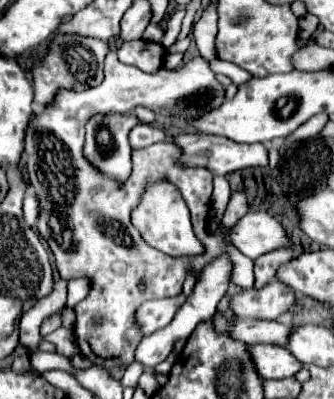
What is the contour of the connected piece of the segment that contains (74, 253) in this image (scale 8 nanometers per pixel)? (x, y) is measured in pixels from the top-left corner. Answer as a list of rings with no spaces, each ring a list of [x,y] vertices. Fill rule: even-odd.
[[[110,50],[104,60],[104,80],[100,86],[84,90],[84,92],[66,90],[66,88],[58,90],[54,100],[44,106],[44,112],[34,114],[30,126],[26,128],[24,152],[28,156],[28,164],[26,164],[28,184],[34,188],[36,198],[38,198],[38,208],[40,208],[36,228],[38,228],[40,236],[48,242],[48,246],[54,254],[54,262],[56,262],[56,270],[58,270],[60,278],[64,278],[64,280],[88,278],[92,282],[90,294],[76,306],[78,318],[74,324],[74,332],[76,332],[80,354],[84,358],[92,360],[92,364],[110,370],[110,374],[114,374],[116,378],[124,376],[126,368],[134,360],[134,350],[144,336],[140,332],[138,322],[136,322],[136,310],[142,302],[154,300],[154,298],[174,298],[174,296],[182,294],[182,284],[184,284],[188,272],[192,270],[192,274],[198,280],[204,266],[214,262],[214,258],[218,258],[222,254],[230,256],[230,262],[232,262],[230,284],[240,286],[240,288],[252,288],[254,274],[252,274],[252,260],[250,258],[246,258],[238,248],[230,246],[220,236],[210,234],[206,228],[208,218],[210,218],[208,210],[210,210],[210,196],[212,196],[212,172],[210,170],[202,167],[180,167],[178,164],[180,150],[174,144],[164,140],[164,142],[152,144],[148,148],[132,151],[132,174],[128,180],[120,182],[108,174],[100,174],[100,170],[92,162],[88,162],[88,158],[84,156],[84,124],[92,114],[100,114],[100,112],[126,114],[126,112],[132,112],[136,106],[148,106],[162,120],[178,122],[178,118],[180,120],[194,118],[202,112],[208,112],[212,108],[220,106],[222,102],[224,102],[224,88],[214,78],[214,72],[210,70],[210,66],[204,58],[194,58],[188,62],[188,66],[178,68],[178,70],[160,68],[154,74],[146,74],[146,72],[138,70],[136,66],[122,64],[116,58],[116,52]],[[162,178],[166,178],[170,184],[174,184],[180,190],[180,194],[192,214],[194,232],[196,232],[198,240],[206,246],[204,254],[196,257],[170,258],[170,256],[162,254],[160,250],[154,250],[152,246],[148,246],[144,242],[144,238],[138,234],[136,226],[130,222],[130,214],[132,214],[134,206],[138,206],[138,202],[142,198],[142,190],[146,186],[150,186],[150,182],[162,182]]]

